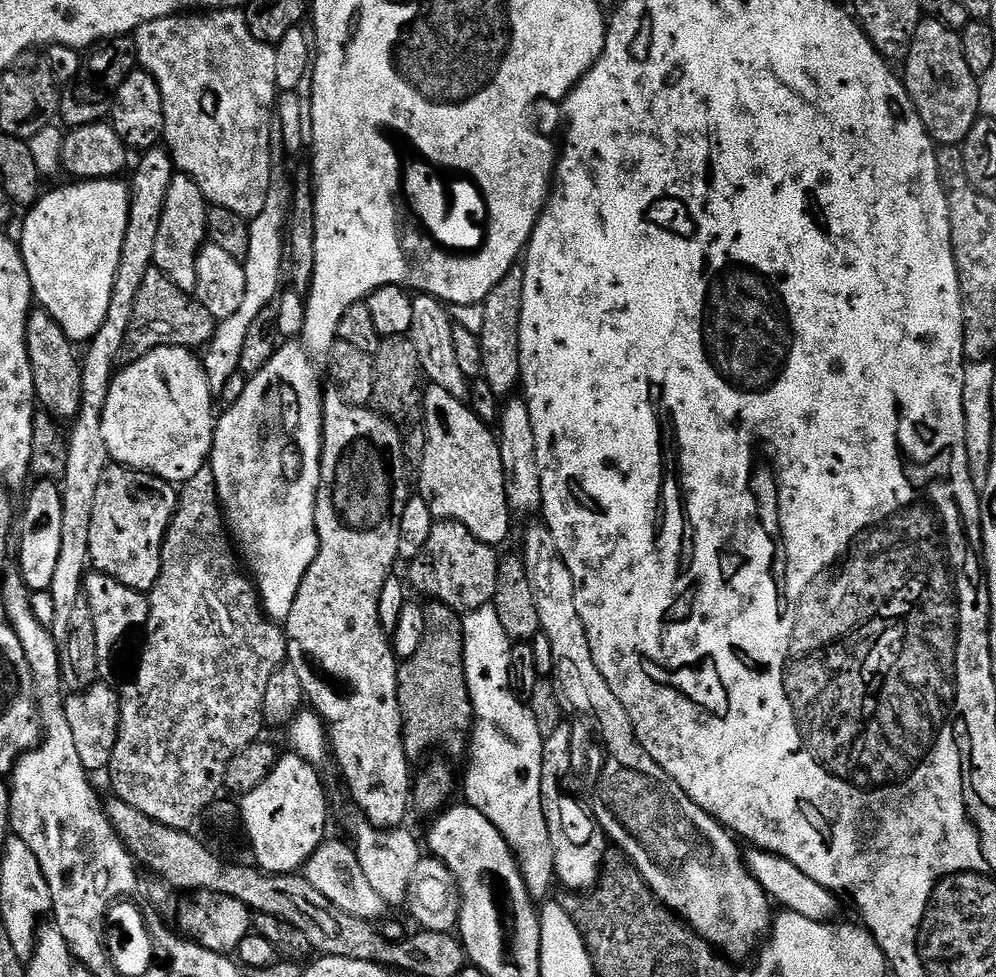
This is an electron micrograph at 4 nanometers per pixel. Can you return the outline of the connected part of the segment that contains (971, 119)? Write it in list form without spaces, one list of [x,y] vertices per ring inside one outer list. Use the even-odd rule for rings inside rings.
[[[935,18],[921,19],[902,67],[904,88],[929,136],[940,146],[963,144],[980,116],[980,85],[966,66],[961,37]]]

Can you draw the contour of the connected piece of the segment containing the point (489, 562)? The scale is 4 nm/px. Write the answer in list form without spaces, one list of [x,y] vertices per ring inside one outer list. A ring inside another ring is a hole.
[[[436,520],[425,545],[407,565],[406,580],[422,595],[428,596],[424,598],[429,601],[445,604],[456,612],[467,614],[495,601],[501,561],[496,552],[493,545],[474,538],[466,526],[453,520]]]

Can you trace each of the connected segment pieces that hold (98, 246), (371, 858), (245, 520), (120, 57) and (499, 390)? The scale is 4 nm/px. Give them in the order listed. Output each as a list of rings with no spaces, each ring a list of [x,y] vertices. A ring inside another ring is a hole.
[[[109,181],[108,190],[98,193],[92,200],[96,210],[87,213],[80,209],[78,189],[45,191],[27,209],[24,229],[18,235],[35,303],[62,326],[73,342],[90,341],[98,334],[110,310],[130,210],[129,187],[120,182]]]
[[[358,816],[353,822],[352,836],[356,857],[362,866],[362,872],[369,879],[370,886],[381,895],[389,907],[401,907],[407,901],[409,883],[422,858],[421,843],[419,846],[413,834],[406,831],[406,828],[378,829],[362,816]]]
[[[284,342],[277,347],[276,352],[266,362],[261,372],[255,373],[247,381],[245,393],[227,409],[224,417],[217,419],[212,433],[212,451],[214,456],[214,468],[218,473],[218,484],[220,490],[220,506],[224,509],[224,518],[228,525],[228,531],[242,557],[243,563],[248,563],[247,571],[256,585],[256,591],[260,603],[267,615],[277,622],[287,621],[290,610],[294,610],[294,598],[298,598],[298,590],[302,586],[302,578],[306,578],[306,570],[314,562],[314,558],[320,549],[320,539],[316,533],[316,495],[320,489],[320,462],[319,458],[324,452],[324,418],[323,402],[324,393],[320,386],[322,372],[316,369],[312,356],[308,352],[294,352],[293,343]]]
[[[131,35],[113,37],[89,49],[82,64],[83,72],[61,91],[59,121],[63,121],[70,130],[103,121],[111,113],[112,101],[118,88],[135,71],[138,64],[136,56],[136,42]]]
[[[518,262],[510,270],[506,270],[506,278],[490,290],[490,294],[484,299],[482,311],[484,317],[480,320],[478,335],[480,337],[480,349],[482,350],[482,379],[490,382],[490,390],[498,398],[508,398],[517,391],[520,379],[520,319],[522,318],[522,286],[524,285],[524,265]]]

